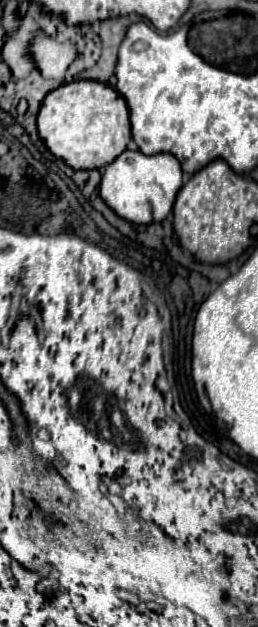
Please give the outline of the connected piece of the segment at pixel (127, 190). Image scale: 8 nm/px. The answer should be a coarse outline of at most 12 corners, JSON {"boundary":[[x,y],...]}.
{"boundary":[[124,150],[100,196],[134,224],[162,222],[180,188],[172,154]]}

